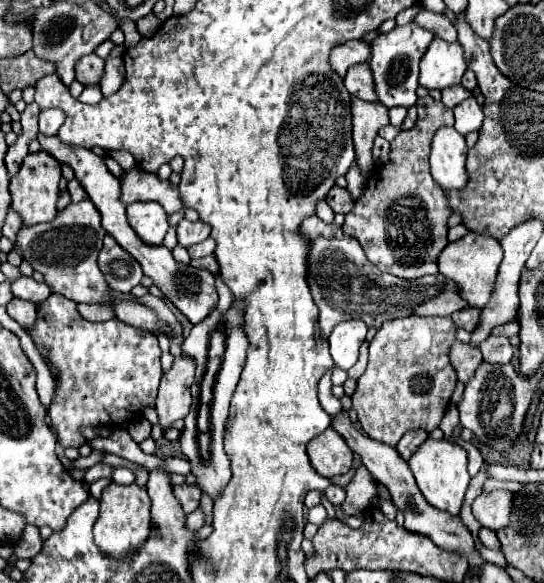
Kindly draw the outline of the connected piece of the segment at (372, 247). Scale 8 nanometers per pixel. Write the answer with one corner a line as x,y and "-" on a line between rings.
429,95
419,99
419,119
415,127
401,131
391,141
389,161
373,171
363,195
345,215
343,231
361,243
367,259
381,271
401,279
435,275
437,257
449,243
449,199
429,173
429,145
437,129
445,125
453,125
453,111

